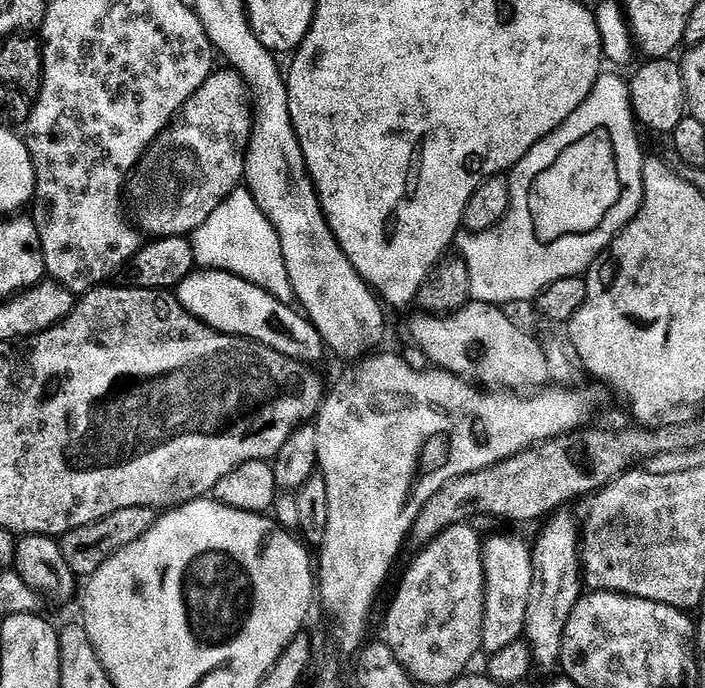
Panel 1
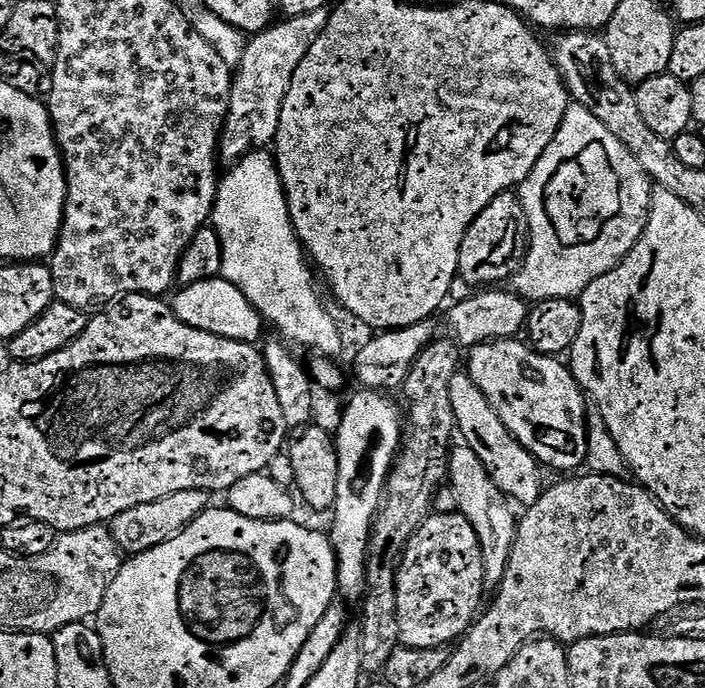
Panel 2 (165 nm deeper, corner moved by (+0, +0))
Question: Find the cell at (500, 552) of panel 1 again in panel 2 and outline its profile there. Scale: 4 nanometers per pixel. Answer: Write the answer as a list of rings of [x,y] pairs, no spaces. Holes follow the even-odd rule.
[[[466,446],[453,447],[448,458],[447,483],[458,498],[459,513],[474,526],[474,534],[478,536],[478,546],[482,552],[482,566],[484,583],[487,587],[499,587],[505,576],[506,566],[509,565],[510,550],[514,546],[516,526],[518,523],[517,513],[512,513],[513,505],[508,497],[494,486],[486,466]]]

